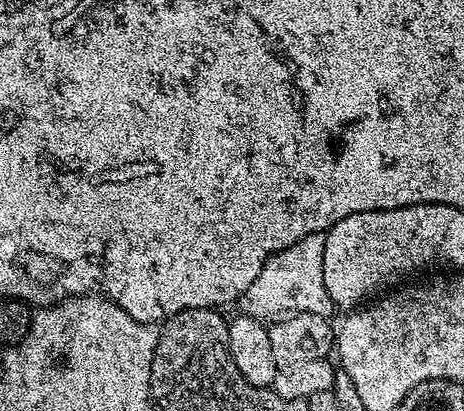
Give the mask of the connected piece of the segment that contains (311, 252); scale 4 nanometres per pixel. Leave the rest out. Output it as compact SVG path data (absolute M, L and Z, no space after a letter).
M310 234L297 240L297 244L293 244L288 250L282 250L268 258L257 280L249 284L241 302L242 313L247 316L287 316L301 312L326 315L331 297L325 288L325 272L321 268L321 259L324 256L325 244L321 241L320 235Z

